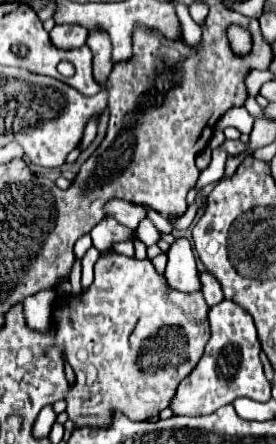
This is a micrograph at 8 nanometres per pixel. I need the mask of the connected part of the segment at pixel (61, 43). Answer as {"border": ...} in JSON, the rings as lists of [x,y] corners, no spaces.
{"border":[[[61,24],[61,26],[53,26],[53,30],[49,32],[51,42],[55,46],[59,46],[61,50],[73,50],[79,48],[87,42],[87,30],[83,30],[83,26],[77,24]]]}

